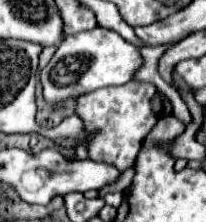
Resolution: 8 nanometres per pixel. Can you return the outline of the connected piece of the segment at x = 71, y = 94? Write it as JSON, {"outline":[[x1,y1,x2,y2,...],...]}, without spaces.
{"outline":[[98,26,88,32,70,34,62,40,56,54,48,62,48,66,40,72,44,100,50,104,50,108,60,110,64,108,64,102,76,100,78,96,88,94,92,90,130,82,134,72,140,68,140,64,142,64,142,58,138,54,138,48,126,42,114,30,106,30]]}

